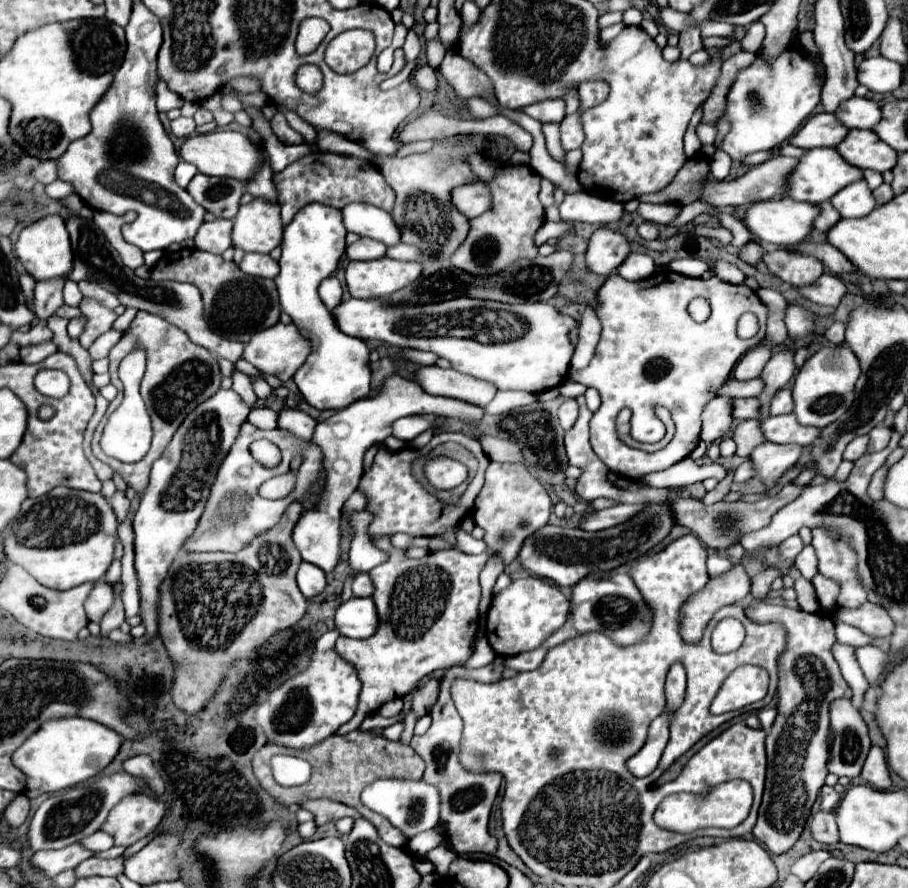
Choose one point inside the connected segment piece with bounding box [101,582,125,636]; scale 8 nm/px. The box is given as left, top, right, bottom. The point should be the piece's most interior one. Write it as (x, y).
(115, 616)

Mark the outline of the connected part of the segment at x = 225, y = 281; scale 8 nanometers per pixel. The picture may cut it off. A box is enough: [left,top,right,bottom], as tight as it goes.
[151,248,279,342]

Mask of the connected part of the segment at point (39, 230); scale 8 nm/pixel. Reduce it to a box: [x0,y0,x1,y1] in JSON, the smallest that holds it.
[15,214,73,280]

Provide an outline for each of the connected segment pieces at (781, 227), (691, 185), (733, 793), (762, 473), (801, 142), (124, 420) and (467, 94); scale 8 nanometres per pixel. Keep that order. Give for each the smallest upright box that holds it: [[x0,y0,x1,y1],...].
[[743,198,817,246],[639,158,709,204],[655,780,753,834],[751,442,801,488],[789,112,847,148],[101,352,151,462],[439,50,493,99]]

